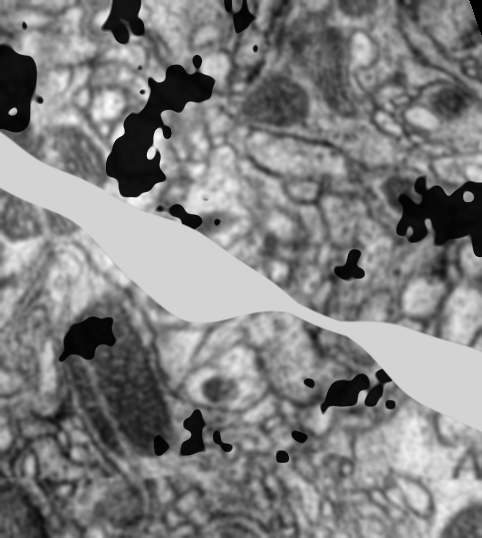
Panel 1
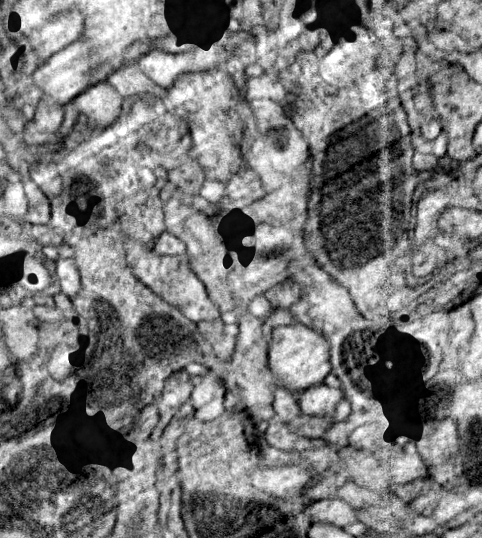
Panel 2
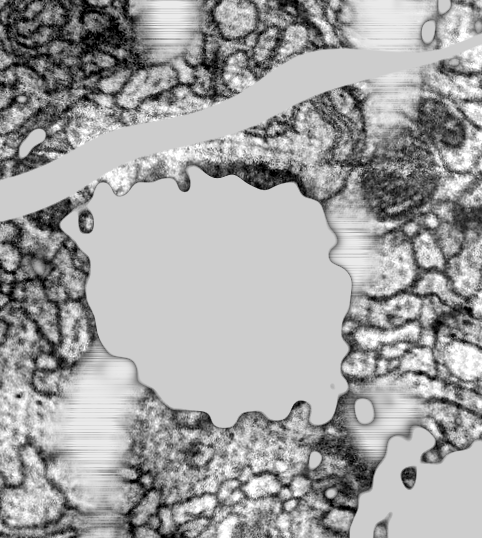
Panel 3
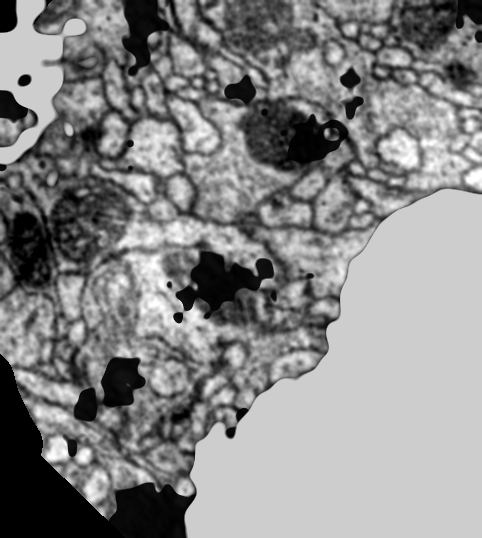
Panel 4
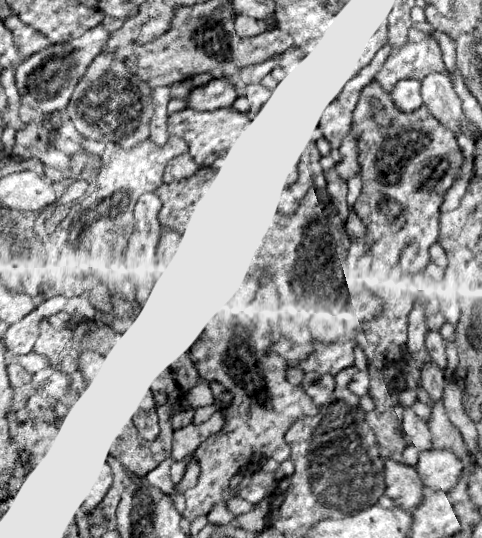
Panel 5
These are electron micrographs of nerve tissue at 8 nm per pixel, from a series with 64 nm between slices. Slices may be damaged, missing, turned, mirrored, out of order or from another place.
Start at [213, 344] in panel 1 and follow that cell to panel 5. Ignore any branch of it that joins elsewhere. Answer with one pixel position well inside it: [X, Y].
[324, 358]

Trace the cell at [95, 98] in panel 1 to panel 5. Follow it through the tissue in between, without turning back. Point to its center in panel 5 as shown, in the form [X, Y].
[217, 92]

